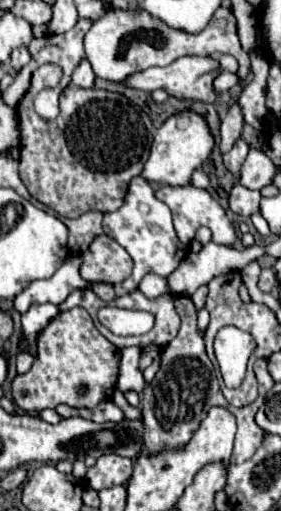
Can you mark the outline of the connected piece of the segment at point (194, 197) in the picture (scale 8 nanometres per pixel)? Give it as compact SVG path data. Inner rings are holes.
M185 185L185 187L159 187L155 191L155 197L159 201L163 201L171 213L173 213L173 225L175 225L175 231L177 231L177 237L183 245L189 245L195 237L195 227L201 227L201 225L207 225L211 231L213 231L213 241L215 243L225 243L225 245L233 245L237 235L235 235L235 229L231 225L231 221L227 219L223 207L205 191L205 189L197 189L193 185Z

